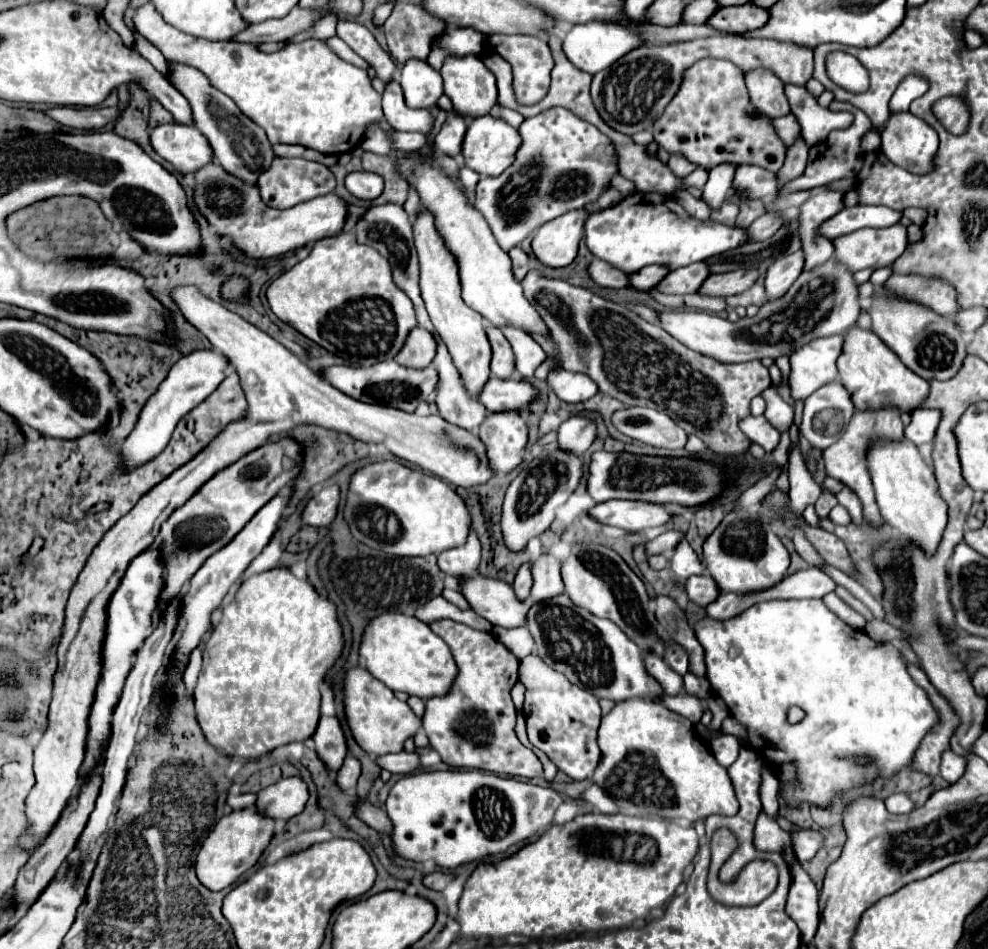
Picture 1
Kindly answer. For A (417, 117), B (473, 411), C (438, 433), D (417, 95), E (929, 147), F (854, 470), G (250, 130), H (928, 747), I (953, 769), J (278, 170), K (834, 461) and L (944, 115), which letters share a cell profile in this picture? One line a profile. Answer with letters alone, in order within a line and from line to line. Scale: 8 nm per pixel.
A
B
C
D
E
F K
G
H
I
J
L

